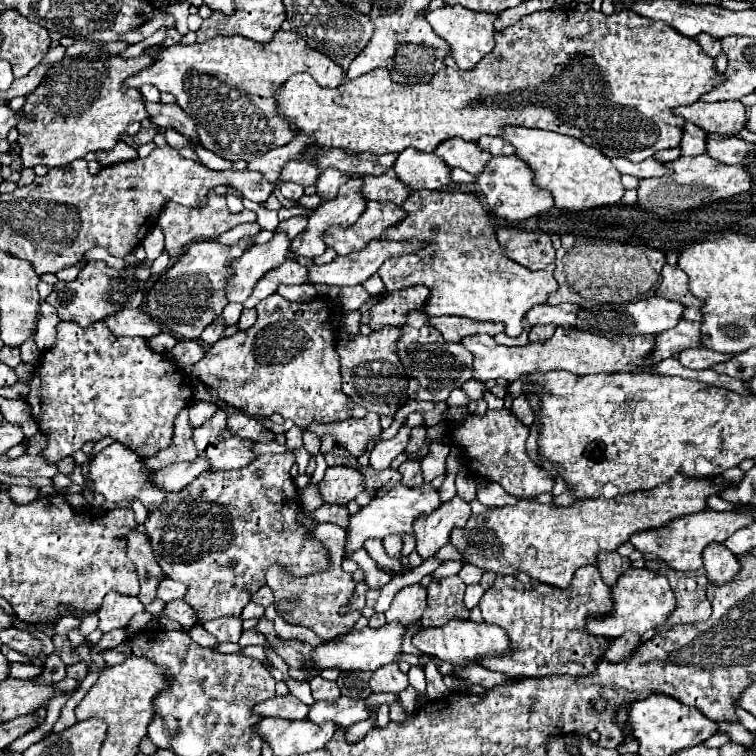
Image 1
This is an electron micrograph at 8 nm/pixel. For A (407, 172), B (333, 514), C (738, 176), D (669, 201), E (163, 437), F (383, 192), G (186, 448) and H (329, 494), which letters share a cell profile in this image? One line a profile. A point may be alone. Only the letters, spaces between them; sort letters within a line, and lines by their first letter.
A
B
C D
E
F
G
H

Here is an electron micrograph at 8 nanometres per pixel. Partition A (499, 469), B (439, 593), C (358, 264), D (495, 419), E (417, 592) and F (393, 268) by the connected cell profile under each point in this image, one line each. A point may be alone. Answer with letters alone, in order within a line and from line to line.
A D
B
C
E
F

